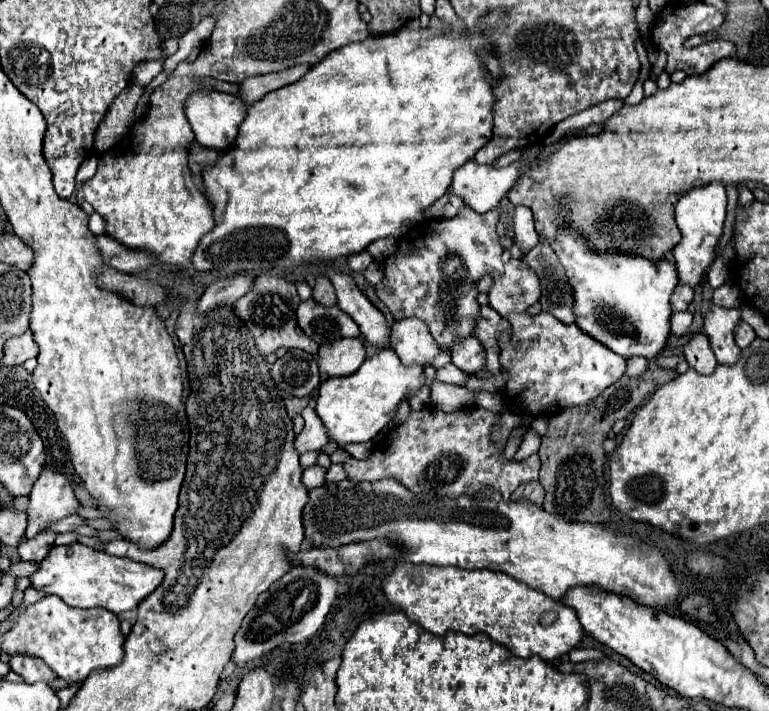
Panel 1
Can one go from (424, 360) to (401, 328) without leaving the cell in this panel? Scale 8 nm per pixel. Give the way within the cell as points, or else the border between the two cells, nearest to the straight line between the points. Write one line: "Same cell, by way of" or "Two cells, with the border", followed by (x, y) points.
Same cell, by way of (418, 357)

